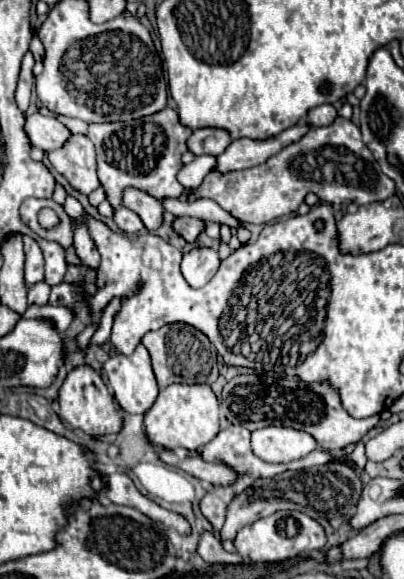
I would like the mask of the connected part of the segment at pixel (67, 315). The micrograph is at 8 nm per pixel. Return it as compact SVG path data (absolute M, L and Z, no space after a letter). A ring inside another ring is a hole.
M29 306L29 310L23 314L25 318L35 318L35 316L49 316L49 318L53 318L55 320L55 324L57 324L57 328L59 328L59 332L65 332L67 328L69 328L69 324L77 318L71 310L67 310L67 308L61 308L61 306L43 306L43 308L39 308L39 306Z

